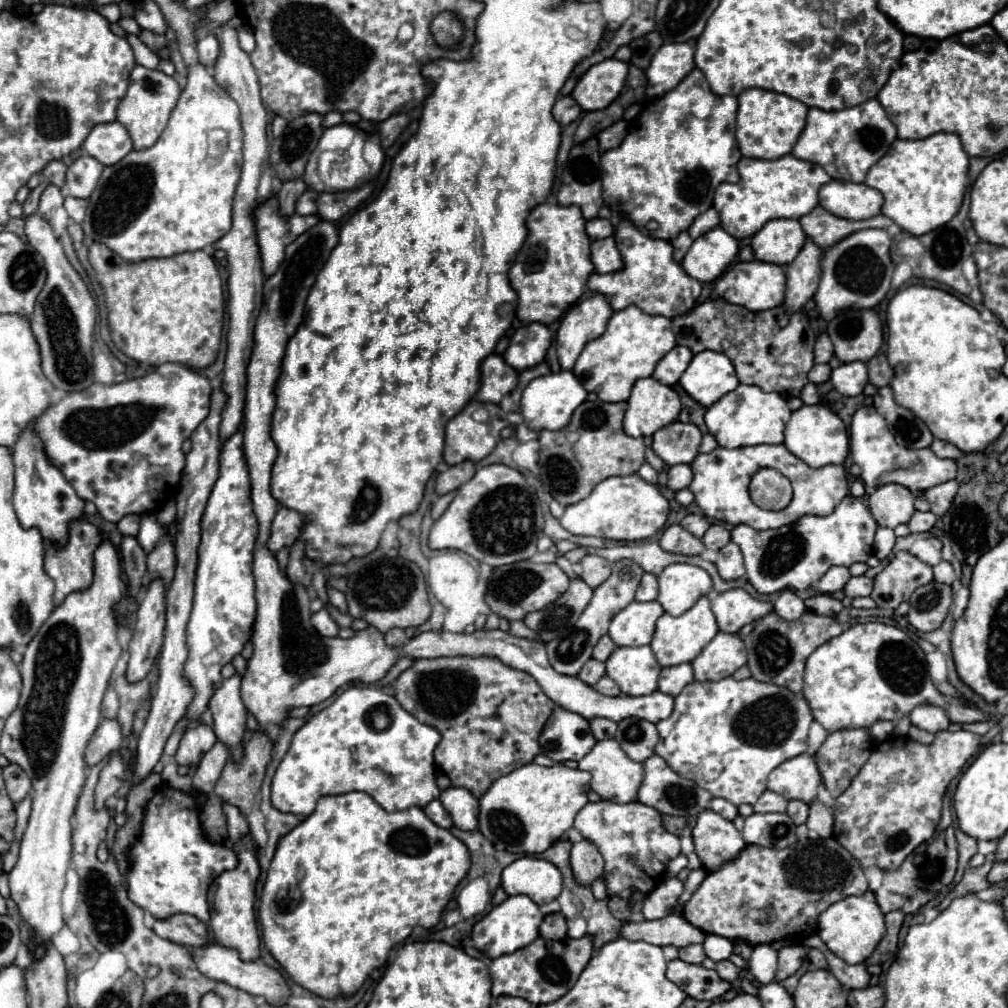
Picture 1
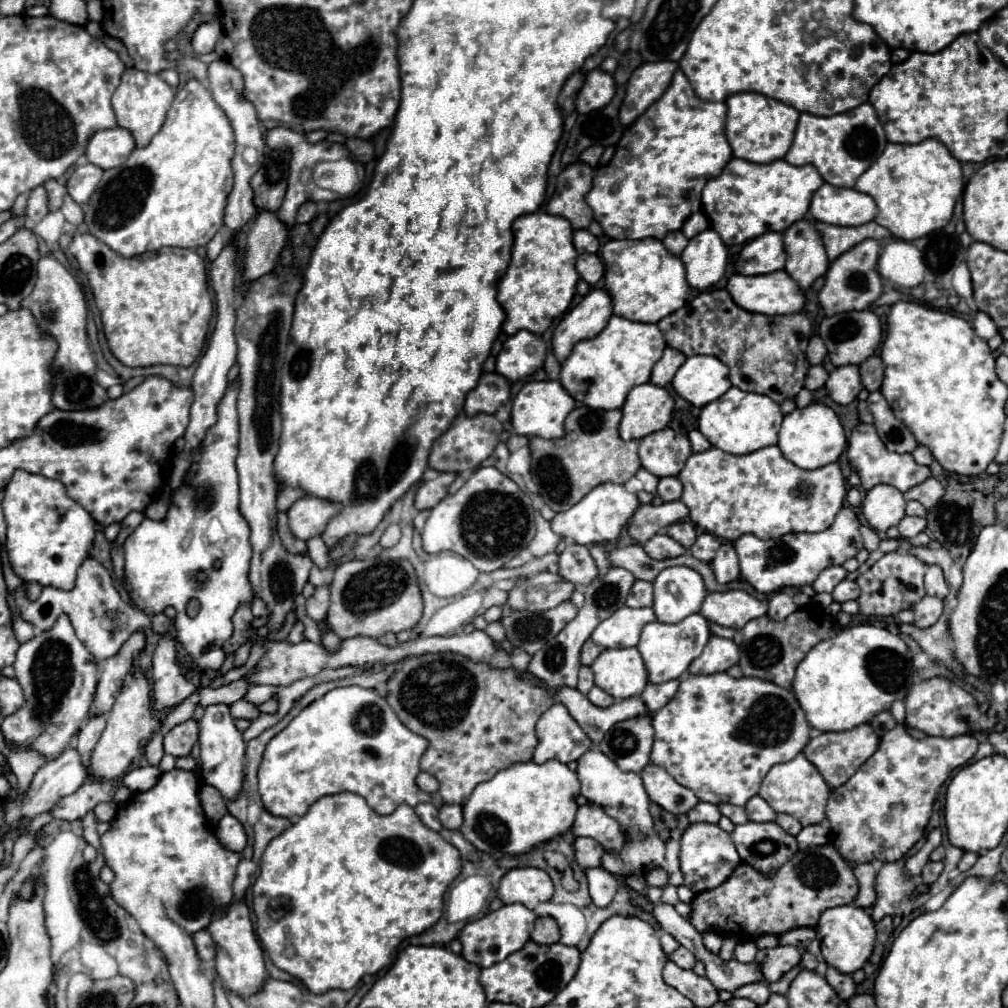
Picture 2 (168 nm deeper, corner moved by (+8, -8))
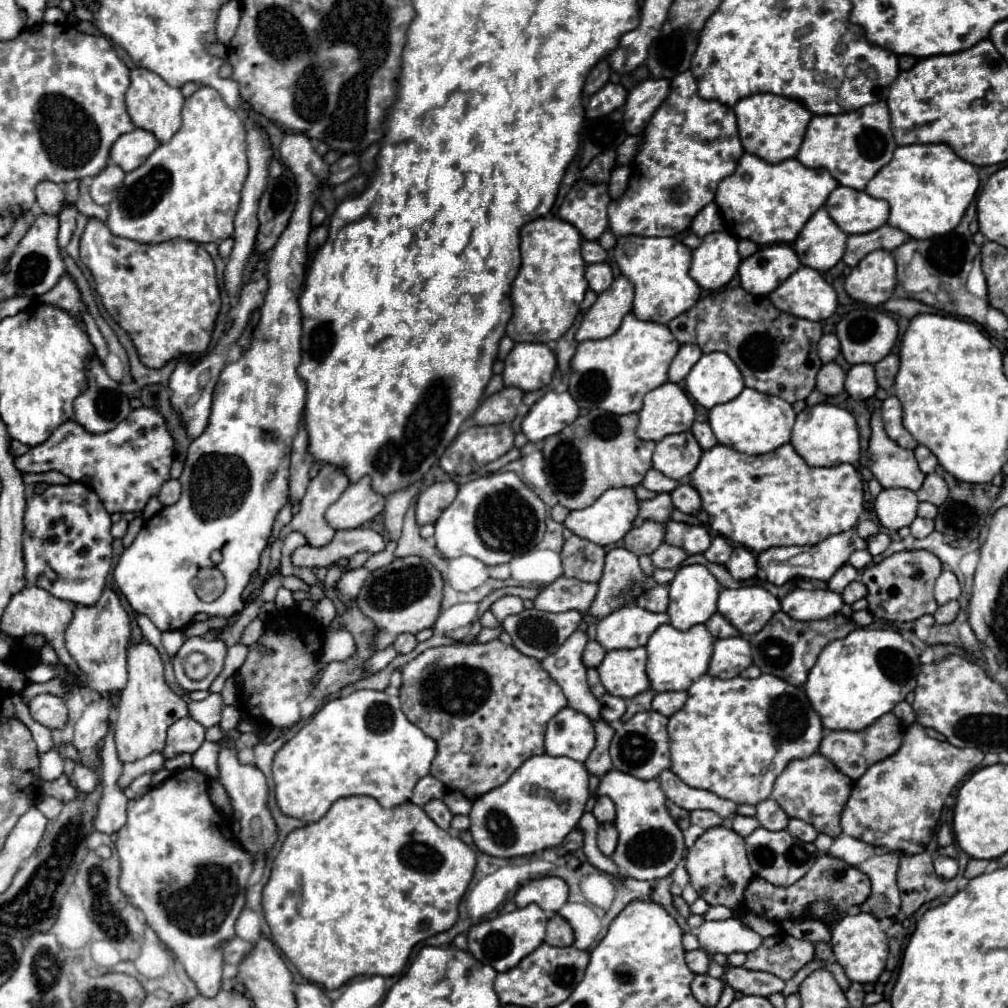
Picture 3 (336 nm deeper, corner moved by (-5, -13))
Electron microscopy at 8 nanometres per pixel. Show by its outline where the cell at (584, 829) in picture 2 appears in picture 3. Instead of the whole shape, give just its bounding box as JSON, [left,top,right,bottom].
[593,798,615,824]

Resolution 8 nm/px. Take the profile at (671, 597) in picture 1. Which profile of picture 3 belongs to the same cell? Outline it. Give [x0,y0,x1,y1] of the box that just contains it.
[669,564,719,630]

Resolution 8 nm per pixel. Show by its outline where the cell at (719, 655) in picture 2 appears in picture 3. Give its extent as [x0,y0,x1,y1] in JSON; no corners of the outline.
[707,636,753,678]

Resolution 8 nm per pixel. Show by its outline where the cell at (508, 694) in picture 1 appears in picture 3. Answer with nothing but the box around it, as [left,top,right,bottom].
[399,640,567,800]

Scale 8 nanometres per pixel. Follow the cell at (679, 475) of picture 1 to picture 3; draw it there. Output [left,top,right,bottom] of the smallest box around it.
[671,482,701,514]

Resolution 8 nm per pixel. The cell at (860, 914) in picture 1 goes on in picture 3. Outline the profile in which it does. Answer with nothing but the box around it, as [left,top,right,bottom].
[831,912,887,982]

